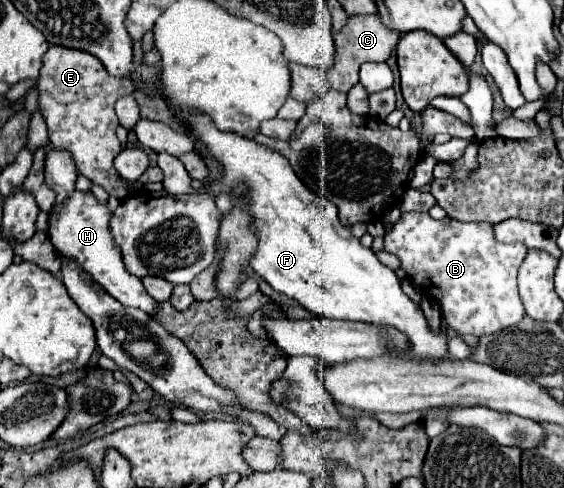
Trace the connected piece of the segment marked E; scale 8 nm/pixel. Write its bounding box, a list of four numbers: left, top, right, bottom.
[38,46,134,200]

